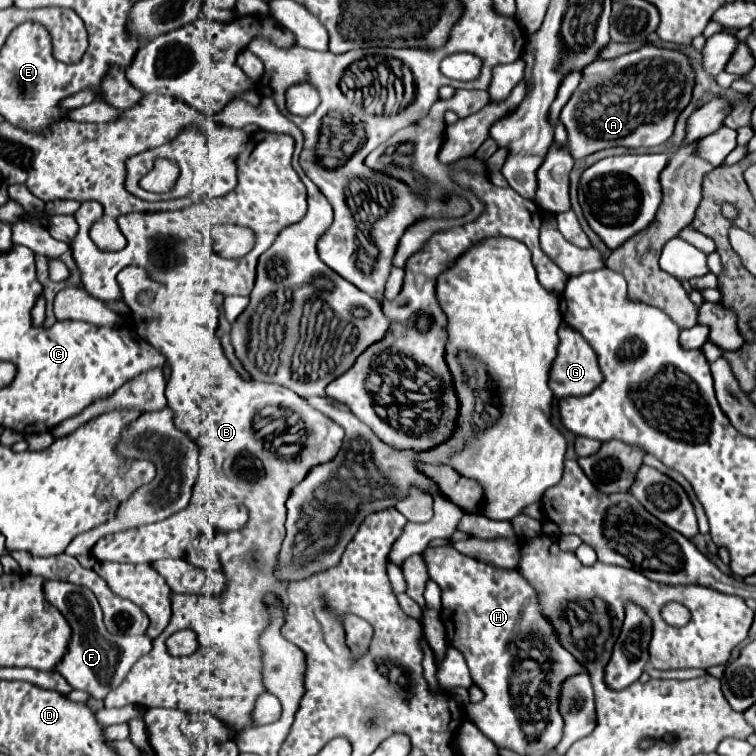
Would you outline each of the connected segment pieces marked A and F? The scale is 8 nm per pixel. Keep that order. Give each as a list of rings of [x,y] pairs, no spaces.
[[[648,44],[614,60],[594,60],[588,68],[584,68],[580,86],[558,116],[558,120],[566,126],[572,158],[580,160],[614,146],[652,148],[664,144],[674,132],[678,114],[690,104],[694,86],[694,68],[688,56],[680,50]]]
[[[46,580],[44,582],[44,594],[52,606],[56,606],[62,616],[68,620],[70,628],[74,631],[62,662],[56,666],[56,672],[60,672],[68,684],[76,690],[86,690],[92,698],[102,700],[110,686],[116,686],[116,682],[122,682],[124,676],[130,672],[132,664],[148,654],[152,650],[152,640],[148,636],[112,636],[104,628],[102,622],[102,610],[92,596],[92,592],[84,586],[76,586],[70,582],[60,580]]]

